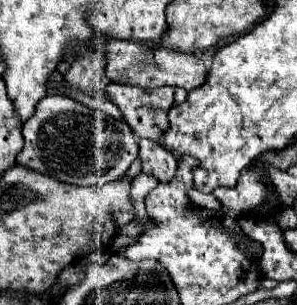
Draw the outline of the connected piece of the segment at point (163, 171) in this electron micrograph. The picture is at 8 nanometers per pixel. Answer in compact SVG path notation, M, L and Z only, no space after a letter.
M146 138L140 140L140 162L142 170L158 176L160 182L172 178L172 174L175 174L177 169L177 159L172 158L168 150L160 148L160 144L154 144Z

